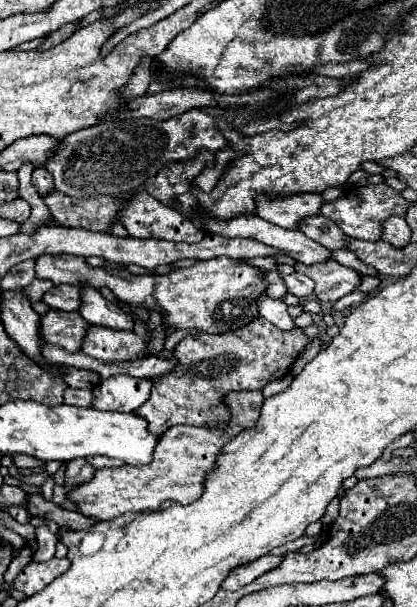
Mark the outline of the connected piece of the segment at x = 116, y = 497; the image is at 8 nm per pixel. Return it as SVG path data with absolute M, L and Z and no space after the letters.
M259 390L227 394L225 402L231 410L231 420L225 430L173 426L159 438L153 450L153 460L149 464L141 464L141 466L123 464L119 468L99 468L95 476L85 484L77 484L77 486L65 484L67 498L75 502L79 514L87 518L95 518L97 522L117 518L125 512L145 512L145 510L151 512L151 510L157 510L161 502L167 502L167 500L191 504L203 494L205 474L215 464L215 458L223 448L223 444L227 444L239 432L255 426L263 400L265 398Z

